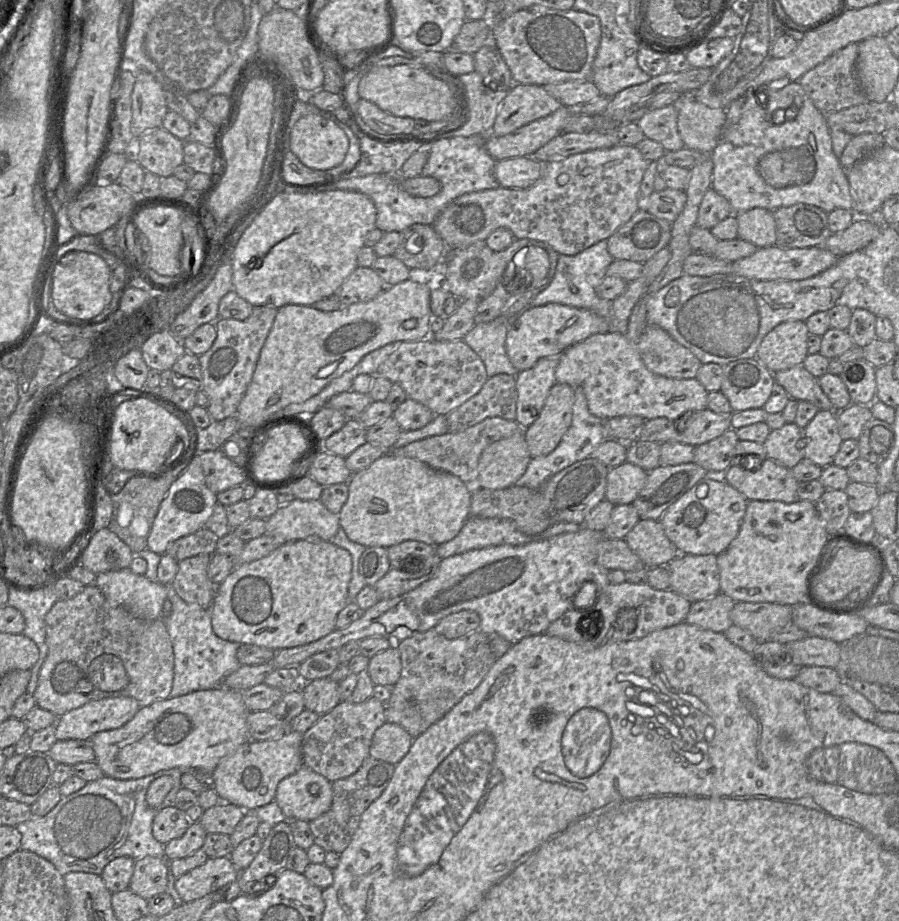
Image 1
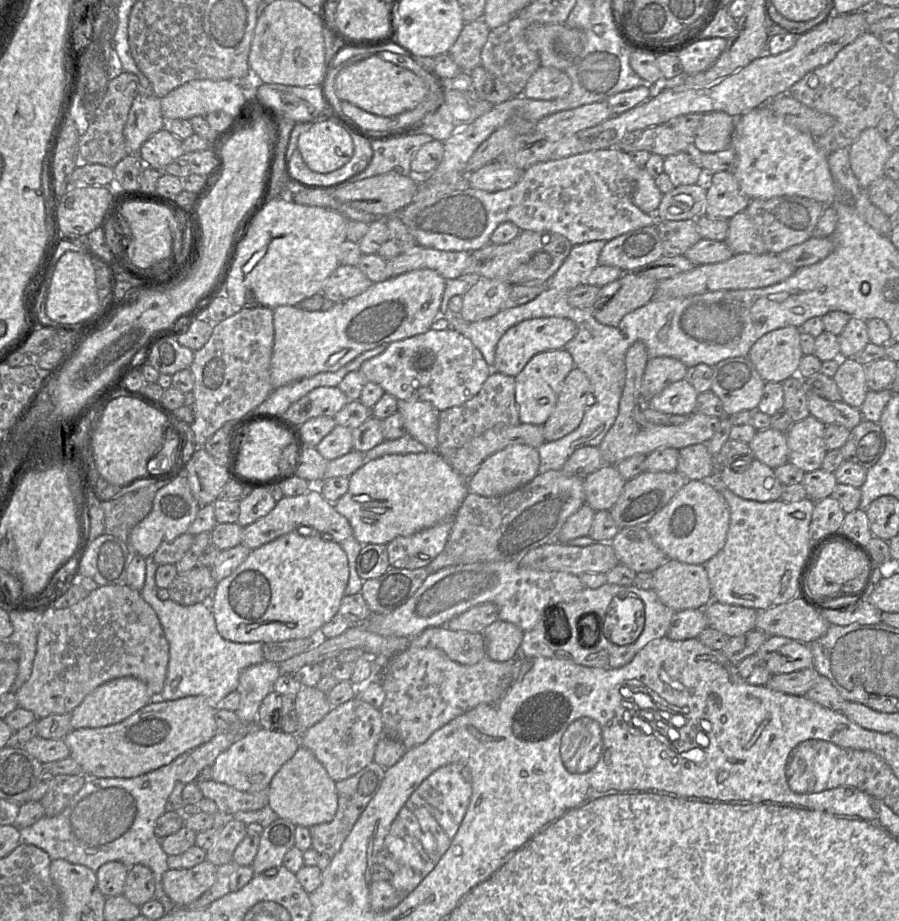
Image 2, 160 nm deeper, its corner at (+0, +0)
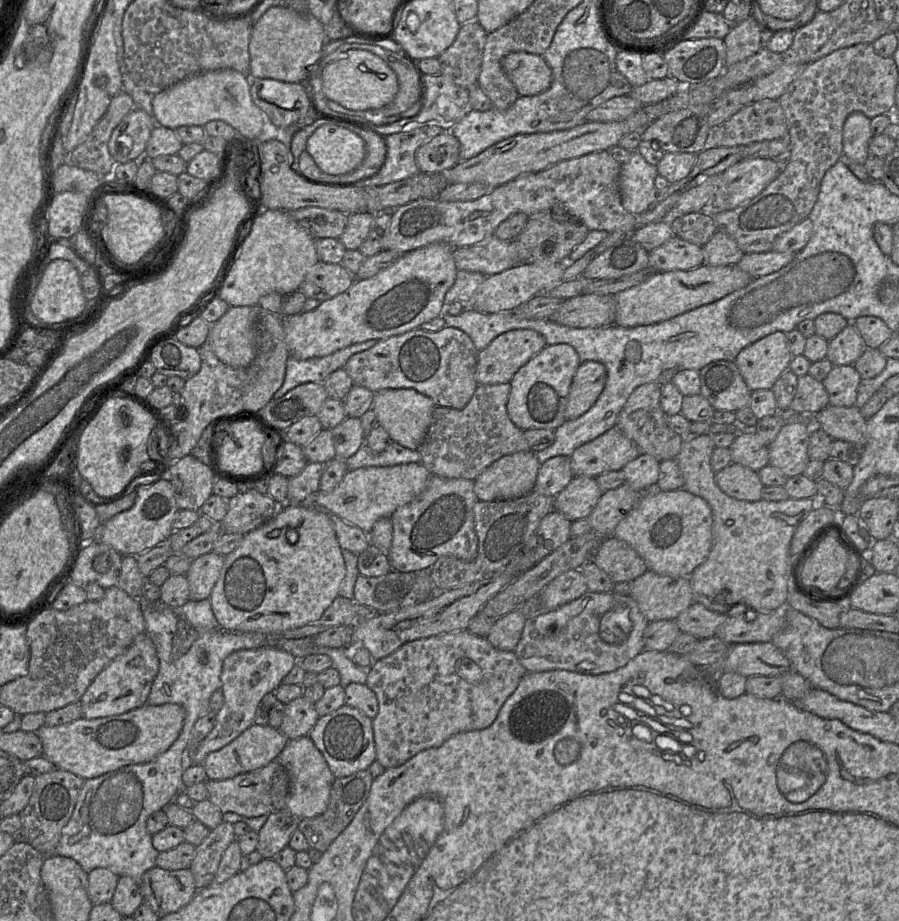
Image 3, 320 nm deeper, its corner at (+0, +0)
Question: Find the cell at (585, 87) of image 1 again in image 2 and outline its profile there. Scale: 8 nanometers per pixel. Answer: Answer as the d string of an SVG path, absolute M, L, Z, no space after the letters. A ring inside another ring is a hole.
M540 66L529 78L522 96L536 100L553 100L565 96L572 82L565 71Z

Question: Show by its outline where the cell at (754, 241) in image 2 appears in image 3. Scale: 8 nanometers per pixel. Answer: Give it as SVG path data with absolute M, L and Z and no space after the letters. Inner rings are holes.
M716 231L702 248L705 263L712 266L737 265L744 256L736 241L722 231Z

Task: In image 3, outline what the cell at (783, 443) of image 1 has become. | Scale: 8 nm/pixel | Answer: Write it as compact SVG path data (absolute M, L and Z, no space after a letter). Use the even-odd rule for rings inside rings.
M745 429L736 435L729 447L732 463L741 464L756 472L769 465L768 445L751 429Z

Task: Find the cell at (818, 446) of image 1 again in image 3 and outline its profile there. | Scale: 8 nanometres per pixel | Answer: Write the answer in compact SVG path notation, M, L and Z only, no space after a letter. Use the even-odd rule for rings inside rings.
M793 413L781 414L786 424L768 445L769 464L790 478L802 474L811 460L808 442L813 425L806 421L793 421Z

